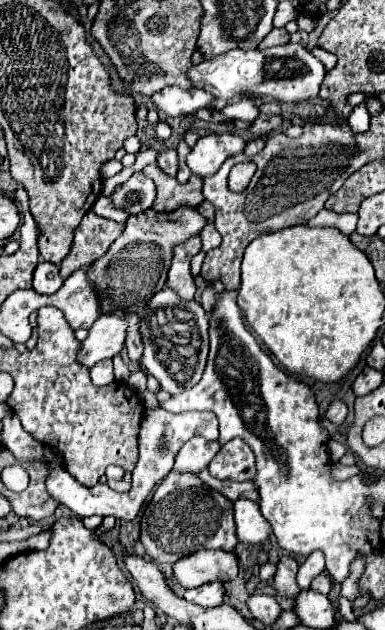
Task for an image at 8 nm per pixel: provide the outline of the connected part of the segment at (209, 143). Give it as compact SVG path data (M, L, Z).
M208 134L202 136L186 156L186 164L192 174L206 178L218 172L228 156L236 156L244 150L246 142L238 134Z

